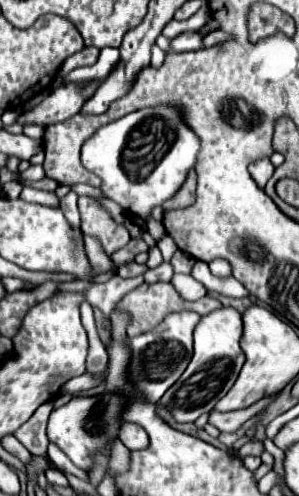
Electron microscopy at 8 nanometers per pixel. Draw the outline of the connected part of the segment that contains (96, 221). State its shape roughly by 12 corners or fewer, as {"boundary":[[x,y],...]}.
{"boundary":[[79,196],[81,230],[107,254],[131,240],[95,198]]}

